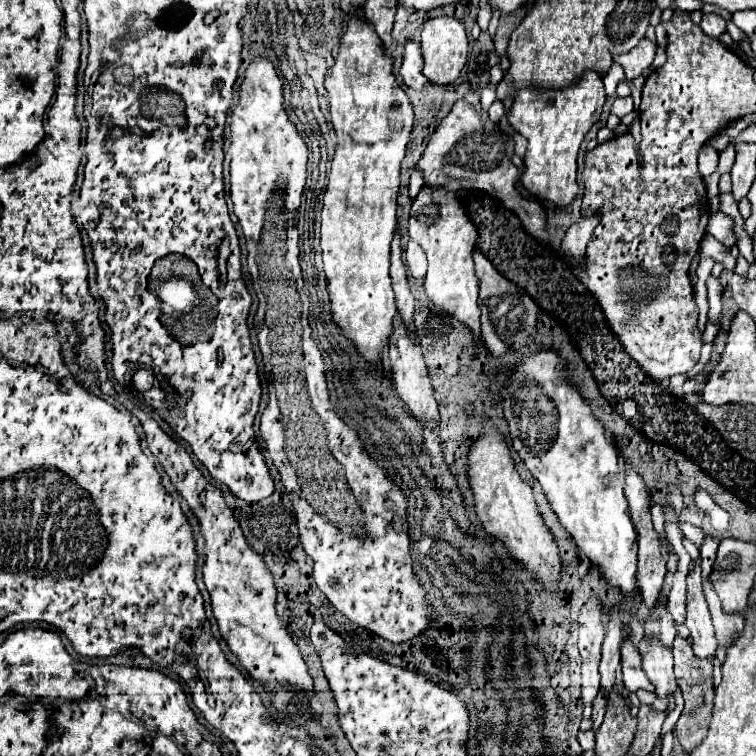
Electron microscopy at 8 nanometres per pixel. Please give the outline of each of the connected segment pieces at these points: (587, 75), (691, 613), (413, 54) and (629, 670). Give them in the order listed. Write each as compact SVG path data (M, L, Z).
M594 70L584 72L572 86L560 90L532 90L522 88L508 114L508 122L516 132L528 140L524 156L526 170L520 178L524 190L536 196L544 204L568 206L576 200L576 158L586 132L598 122L602 106L606 102L606 90L602 76Z
M698 560L698 566L692 574L688 574L688 616L686 616L686 626L690 630L690 636L692 636L692 648L694 648L694 654L698 658L716 658L716 634L714 634L714 626L712 626L712 620L710 620L710 612L708 612L708 604L704 604L704 594L702 594L702 588L700 588L700 560Z
M408 42L404 46L404 62L400 68L400 76L408 88L424 90L430 84L422 74L422 66L424 66L424 58L420 46L416 42Z
M630 642L622 644L622 674L624 674L624 686L630 692L638 692L638 690L654 692L648 676L642 672L642 656L638 654L636 646Z

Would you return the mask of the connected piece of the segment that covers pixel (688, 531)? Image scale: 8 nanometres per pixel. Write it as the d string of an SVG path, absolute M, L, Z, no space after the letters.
M680 522L680 530L684 532L684 536L688 538L688 540L692 540L694 544L702 544L702 540L704 540L704 532L700 530L700 528L696 528L696 526L692 526L692 524L688 524L688 522Z

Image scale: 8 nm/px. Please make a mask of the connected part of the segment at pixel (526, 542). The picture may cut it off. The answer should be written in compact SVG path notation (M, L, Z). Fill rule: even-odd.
M486 424L484 434L470 448L468 458L470 458L468 478L476 498L476 514L482 520L484 530L490 536L500 538L516 560L520 560L530 572L534 572L534 576L548 590L554 590L560 578L560 568L562 568L558 548L556 548L552 532L544 526L538 514L532 488L526 482L522 482L516 470L516 464L510 458L504 436L498 430L494 430L490 424Z

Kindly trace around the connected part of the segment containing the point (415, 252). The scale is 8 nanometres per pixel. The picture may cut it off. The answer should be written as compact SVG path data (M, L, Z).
M414 240L408 242L408 248L406 248L406 262L408 262L408 268L412 272L414 278L424 278L426 276L426 252L422 250L422 246Z

